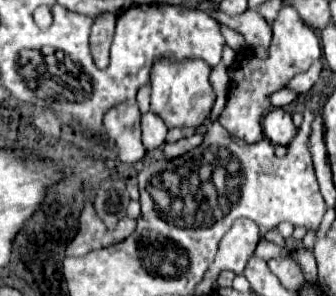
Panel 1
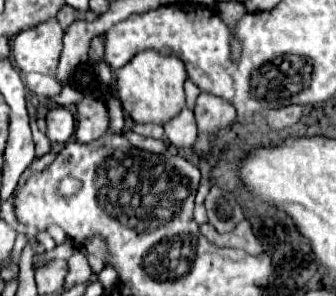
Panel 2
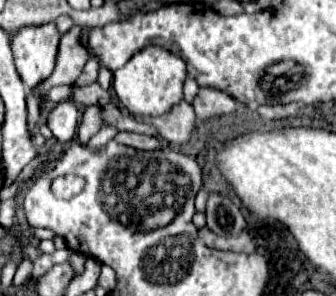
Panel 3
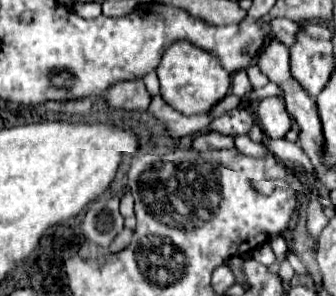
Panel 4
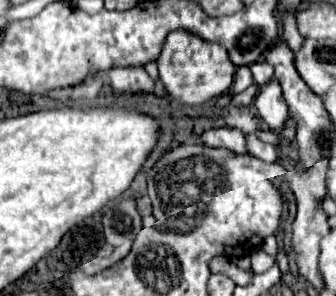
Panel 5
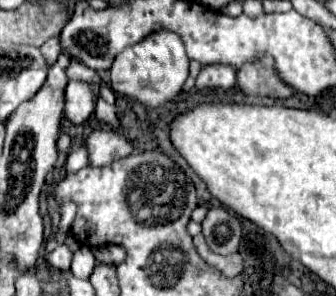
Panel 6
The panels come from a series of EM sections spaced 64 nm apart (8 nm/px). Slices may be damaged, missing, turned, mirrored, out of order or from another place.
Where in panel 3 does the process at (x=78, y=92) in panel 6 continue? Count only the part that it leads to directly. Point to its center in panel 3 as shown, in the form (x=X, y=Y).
(x=63, y=119)

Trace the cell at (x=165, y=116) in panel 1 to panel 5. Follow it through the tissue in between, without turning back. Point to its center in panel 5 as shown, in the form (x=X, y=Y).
(x=193, y=72)

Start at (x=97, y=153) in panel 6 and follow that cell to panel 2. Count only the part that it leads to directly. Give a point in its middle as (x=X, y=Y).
(x=158, y=147)

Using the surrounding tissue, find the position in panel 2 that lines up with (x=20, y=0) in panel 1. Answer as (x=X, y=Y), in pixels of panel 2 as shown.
(x=315, y=0)

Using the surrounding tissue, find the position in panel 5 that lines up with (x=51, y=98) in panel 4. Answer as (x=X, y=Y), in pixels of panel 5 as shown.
(x=54, y=92)

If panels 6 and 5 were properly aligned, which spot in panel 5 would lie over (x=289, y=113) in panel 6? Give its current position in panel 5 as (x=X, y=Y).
(x=56, y=109)

